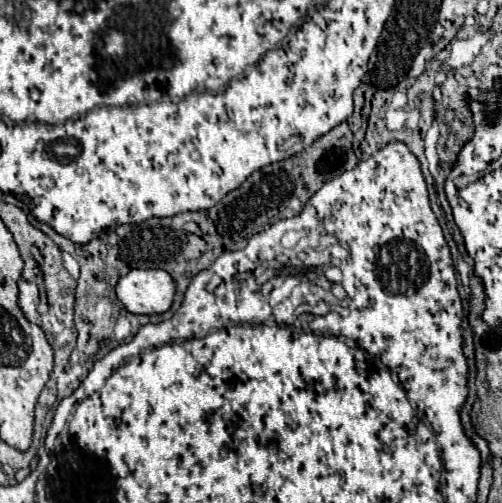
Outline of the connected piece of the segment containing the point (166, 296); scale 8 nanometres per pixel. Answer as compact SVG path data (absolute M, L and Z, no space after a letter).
M130 270L118 280L116 296L132 314L164 314L174 300L174 280L166 270Z

